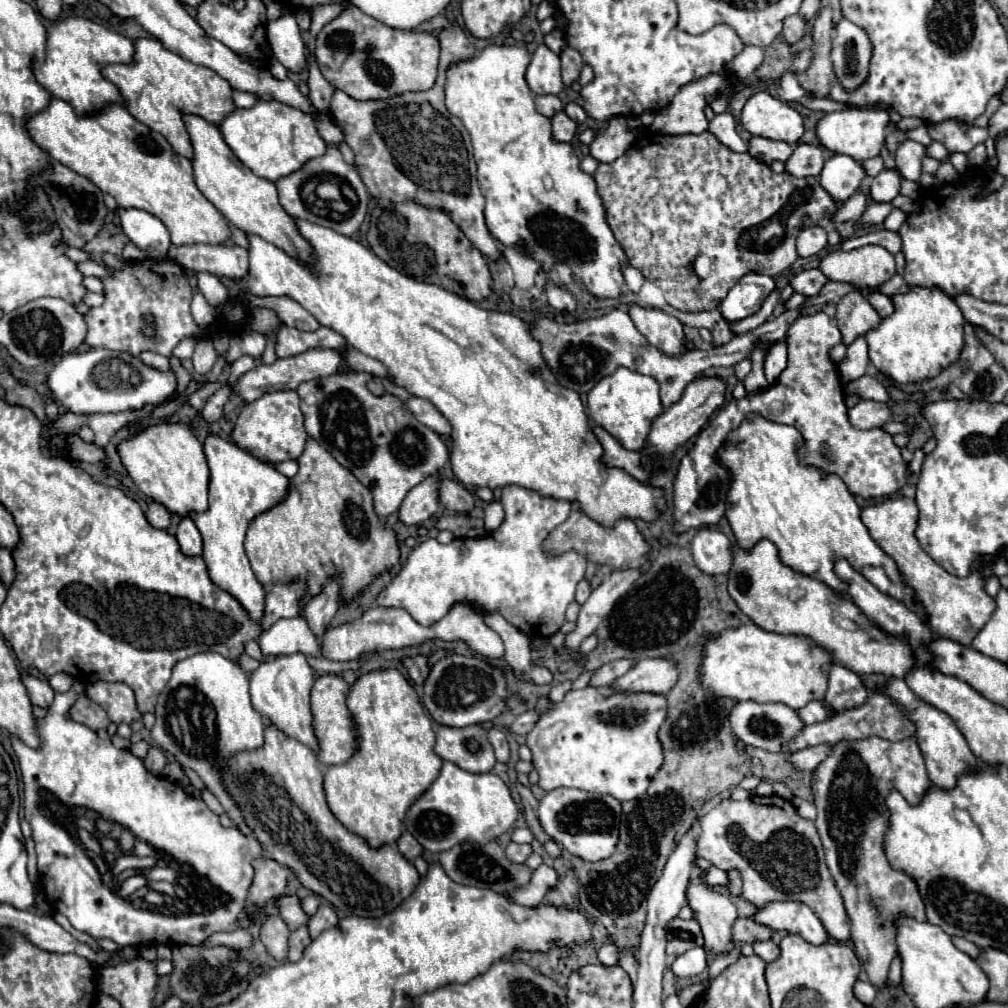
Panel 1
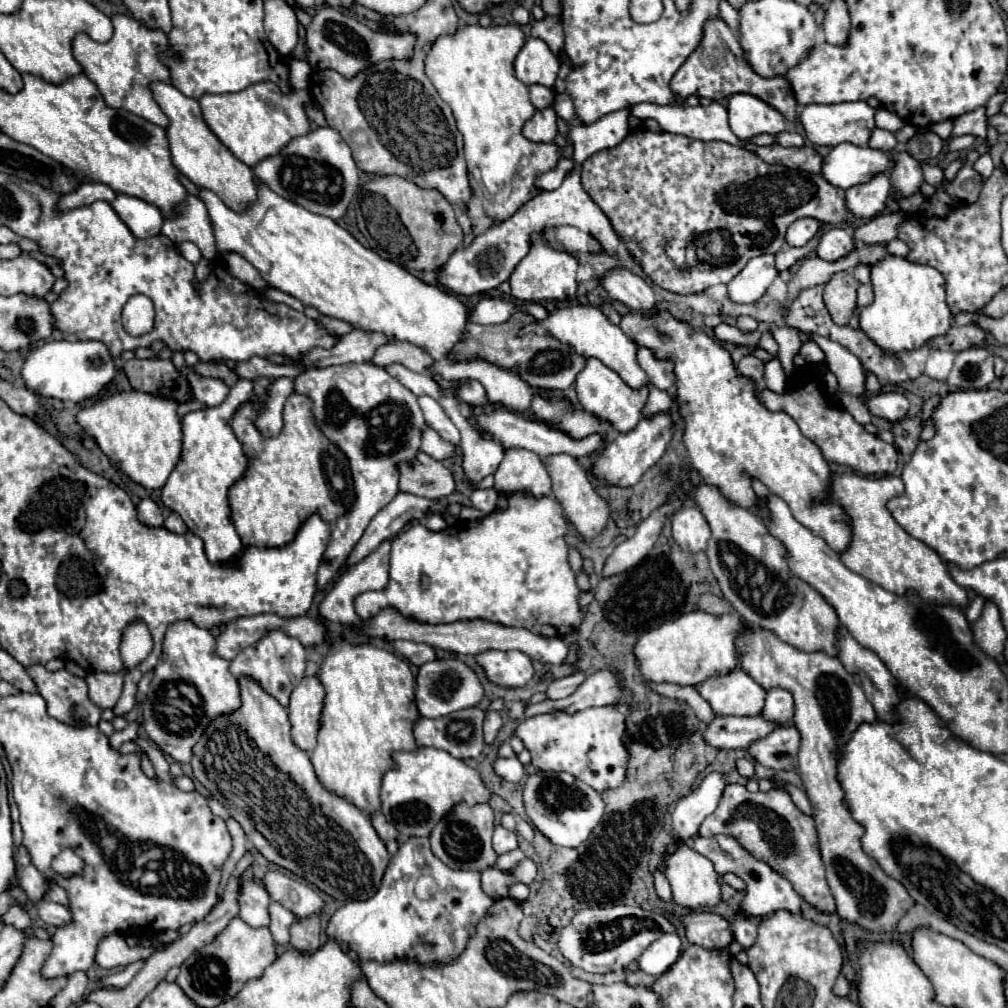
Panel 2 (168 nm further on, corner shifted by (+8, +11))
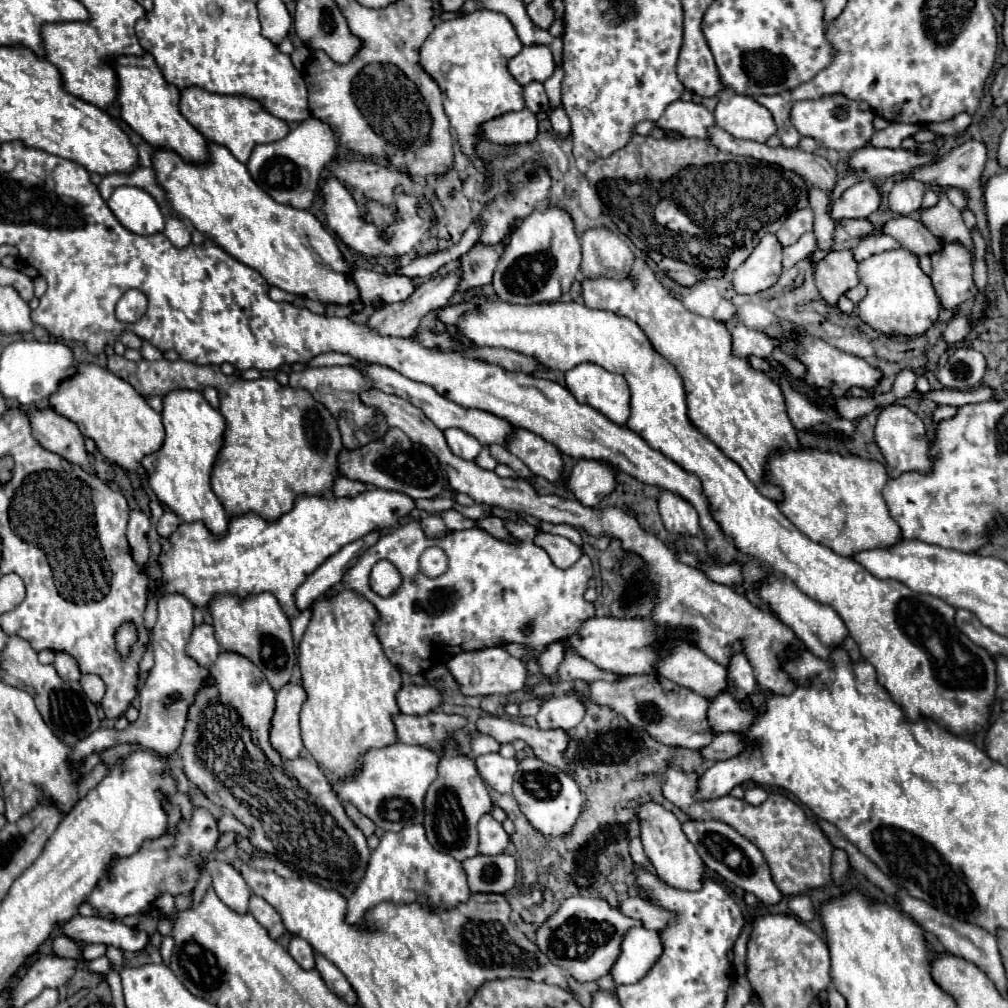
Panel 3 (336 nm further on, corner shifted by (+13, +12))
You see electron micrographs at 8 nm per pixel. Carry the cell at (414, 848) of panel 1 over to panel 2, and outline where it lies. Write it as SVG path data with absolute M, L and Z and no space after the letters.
M374 813L374 815L370 815L370 819L382 841L390 841L390 839L398 837L398 829L392 823L388 823L382 813Z

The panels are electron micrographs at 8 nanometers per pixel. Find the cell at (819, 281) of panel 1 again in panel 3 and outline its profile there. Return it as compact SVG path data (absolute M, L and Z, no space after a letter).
M877 234L877 236L869 236L869 238L863 238L857 248L855 248L855 258L861 262L865 258L869 258L869 254L879 254L879 252L885 252L885 250L893 250L893 248L899 248L901 244L893 238L893 236L887 236L887 234Z

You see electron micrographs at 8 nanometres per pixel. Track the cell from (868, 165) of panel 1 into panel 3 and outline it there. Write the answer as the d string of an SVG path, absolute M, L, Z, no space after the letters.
M893 122L885 130L873 132L871 146L875 146L875 148L893 148L895 150L895 148L901 146L903 138L913 136L917 130L919 130L917 124L899 124L899 122Z

